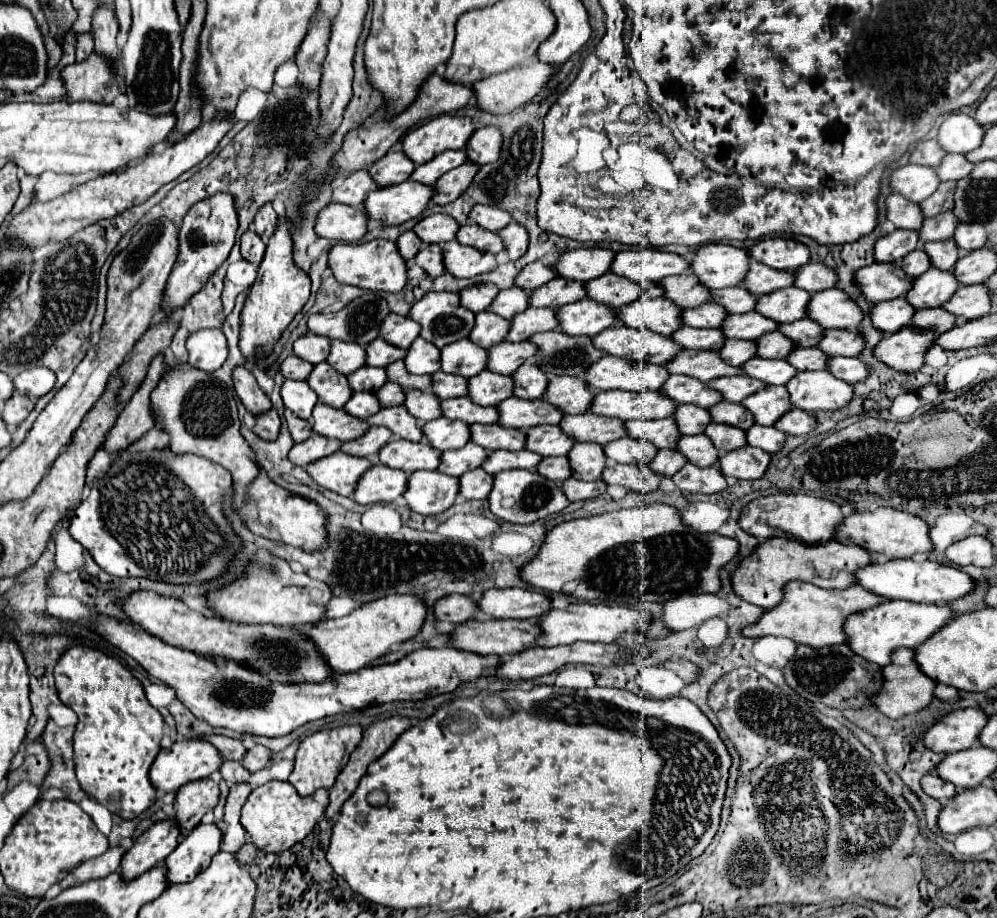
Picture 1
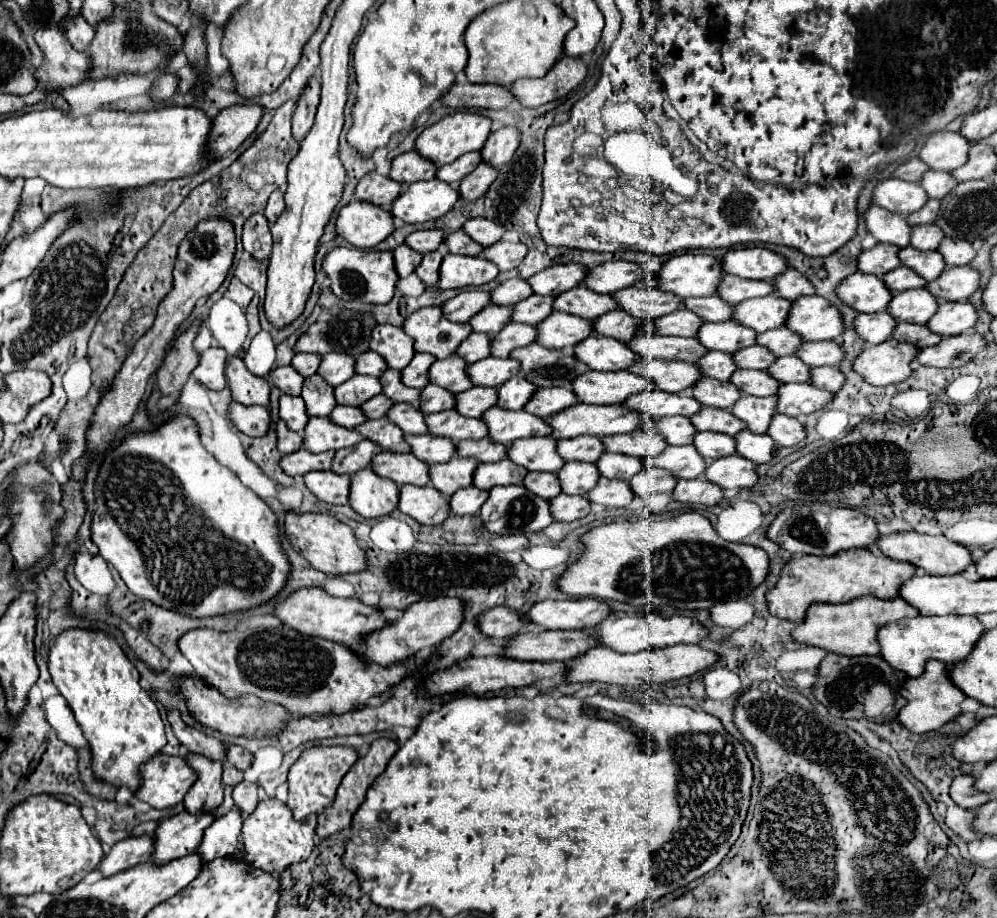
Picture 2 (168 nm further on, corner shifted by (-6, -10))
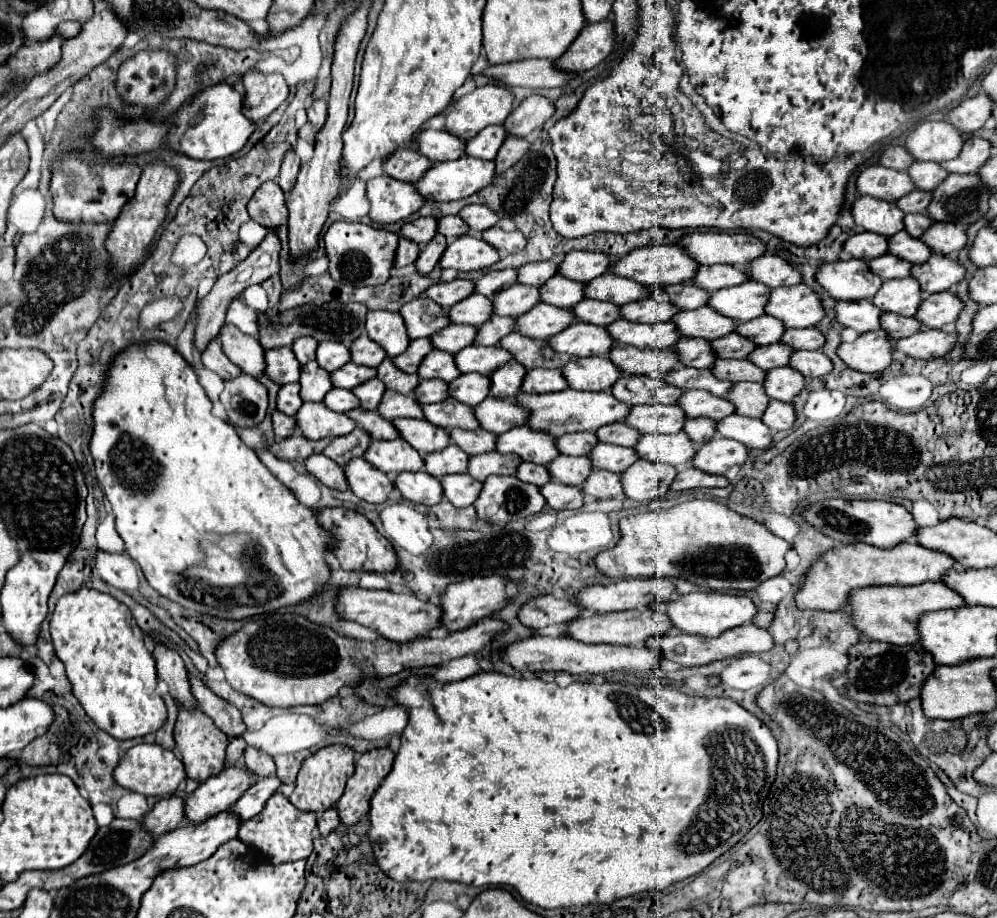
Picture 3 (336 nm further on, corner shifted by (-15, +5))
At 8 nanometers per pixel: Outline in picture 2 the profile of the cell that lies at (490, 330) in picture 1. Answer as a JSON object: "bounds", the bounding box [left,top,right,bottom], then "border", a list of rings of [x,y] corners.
{"bounds":[459,332,493,364],"border":[[[473,332],[461,346],[459,346],[459,356],[463,356],[469,364],[479,362],[483,358],[491,356],[491,342],[493,336],[491,334],[481,334],[481,332]]]}

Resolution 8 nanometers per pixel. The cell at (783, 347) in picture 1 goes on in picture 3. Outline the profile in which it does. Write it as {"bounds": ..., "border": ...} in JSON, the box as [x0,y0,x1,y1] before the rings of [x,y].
{"bounds":[710,333,756,359],"border":[[[728,333],[724,337],[710,341],[710,347],[720,359],[746,359],[756,345],[746,337],[740,337],[738,333]]]}

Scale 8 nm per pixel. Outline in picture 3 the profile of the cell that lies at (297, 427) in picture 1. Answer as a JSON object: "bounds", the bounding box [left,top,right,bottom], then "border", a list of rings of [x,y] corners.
{"bounds":[272,411,296,441],"border":[[[274,411],[272,413],[272,427],[274,427],[276,441],[282,441],[284,437],[288,437],[288,433],[292,433],[292,429],[296,429],[296,423],[292,417],[288,417],[280,411]]]}

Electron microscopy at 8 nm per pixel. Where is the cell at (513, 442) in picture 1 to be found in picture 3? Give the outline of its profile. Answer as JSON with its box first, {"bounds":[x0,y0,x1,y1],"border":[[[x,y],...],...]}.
{"bounds":[450,429,496,455],"border":[[[450,429],[450,439],[456,443],[464,453],[468,455],[480,455],[494,451],[496,447],[496,435],[476,429],[476,431],[466,431],[466,429]]]}

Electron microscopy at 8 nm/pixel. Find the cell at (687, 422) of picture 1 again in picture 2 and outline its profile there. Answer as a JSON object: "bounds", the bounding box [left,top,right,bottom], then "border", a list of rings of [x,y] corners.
{"bounds":[643,416,697,446],"border":[[[669,416],[661,420],[645,420],[643,428],[653,428],[661,432],[671,446],[687,446],[693,444],[693,438],[697,434],[697,428],[693,422],[685,416]]]}

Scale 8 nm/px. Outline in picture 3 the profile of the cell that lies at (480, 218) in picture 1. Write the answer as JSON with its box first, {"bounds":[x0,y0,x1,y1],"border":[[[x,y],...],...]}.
{"bounds":[458,205,498,231],"border":[[[466,205],[458,215],[464,219],[470,231],[484,231],[498,223],[498,215],[486,205]]]}

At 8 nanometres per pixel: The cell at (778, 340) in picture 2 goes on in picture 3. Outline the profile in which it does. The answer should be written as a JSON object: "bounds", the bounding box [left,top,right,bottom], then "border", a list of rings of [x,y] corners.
{"bounds":[734,315,784,345],"border":[[[760,315],[752,321],[746,323],[738,323],[734,333],[750,339],[756,345],[770,345],[770,343],[778,343],[782,333],[784,333],[784,325],[780,325],[780,321],[776,321],[776,317],[768,317],[768,315]]]}

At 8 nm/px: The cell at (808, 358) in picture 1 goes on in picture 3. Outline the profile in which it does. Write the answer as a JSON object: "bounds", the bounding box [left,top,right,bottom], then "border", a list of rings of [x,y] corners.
{"bounds":[748,343,794,369],"border":[[[772,343],[764,347],[756,347],[750,355],[748,361],[752,361],[760,369],[774,369],[774,367],[784,367],[788,365],[788,357],[792,355],[794,349],[788,349],[784,343]]]}

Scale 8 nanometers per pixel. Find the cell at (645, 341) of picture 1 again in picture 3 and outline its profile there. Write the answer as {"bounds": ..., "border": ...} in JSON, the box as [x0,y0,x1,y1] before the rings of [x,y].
{"bounds":[546,321,614,357],"border":[[[578,321],[566,327],[564,331],[552,335],[546,343],[556,353],[588,357],[588,355],[606,355],[614,341],[612,337],[608,337],[608,333],[604,333],[604,327],[594,327]]]}

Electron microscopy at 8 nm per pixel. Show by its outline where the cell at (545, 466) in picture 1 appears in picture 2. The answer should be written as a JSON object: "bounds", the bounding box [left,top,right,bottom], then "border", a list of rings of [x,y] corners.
{"bounds":[523,472,561,500],"border":[[[529,472],[527,478],[523,480],[523,484],[537,496],[545,496],[545,500],[551,500],[561,494],[559,478],[553,472]]]}

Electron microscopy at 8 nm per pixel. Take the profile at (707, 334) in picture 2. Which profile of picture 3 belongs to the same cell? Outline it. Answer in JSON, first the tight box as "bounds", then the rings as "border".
{"bounds":[672,307,736,341],"border":[[[708,307],[680,311],[672,317],[672,323],[684,337],[700,337],[706,341],[724,337],[736,327],[736,321],[728,321],[728,317],[720,317],[720,313]]]}

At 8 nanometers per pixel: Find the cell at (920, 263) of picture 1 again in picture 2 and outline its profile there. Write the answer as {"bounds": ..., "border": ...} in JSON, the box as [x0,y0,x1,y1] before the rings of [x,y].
{"bounds":[883,268,927,292],"border":[[[897,268],[895,272],[889,272],[883,282],[895,292],[903,292],[903,290],[911,290],[911,288],[923,288],[927,284],[927,280],[923,276],[919,276],[917,272],[913,272],[911,268]]]}

